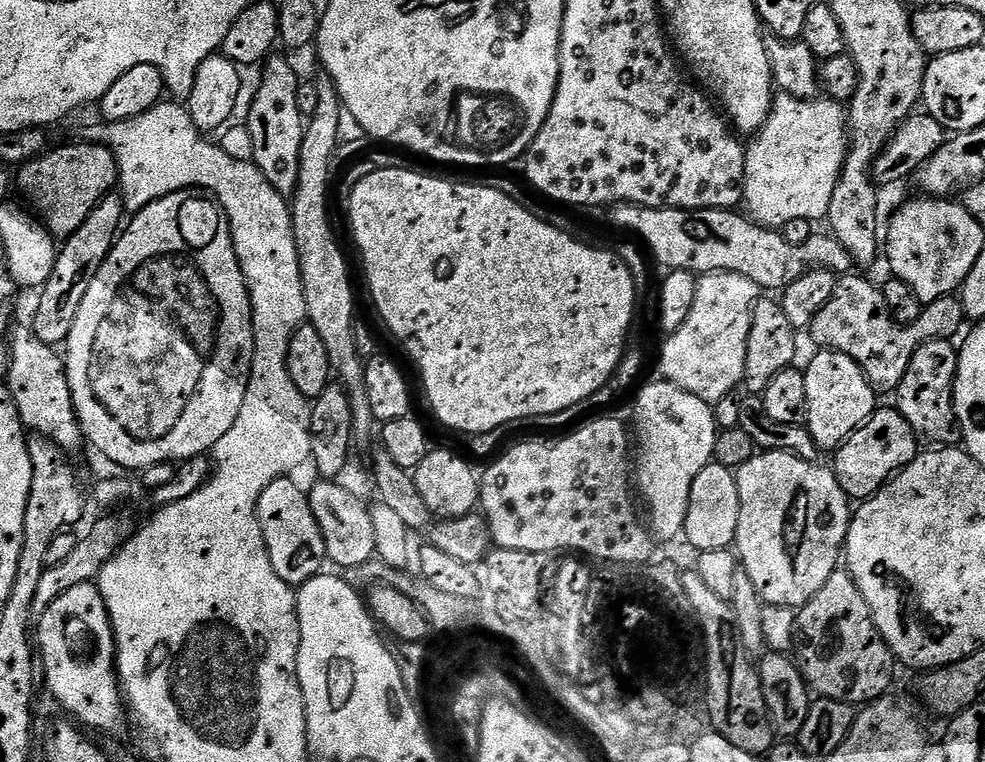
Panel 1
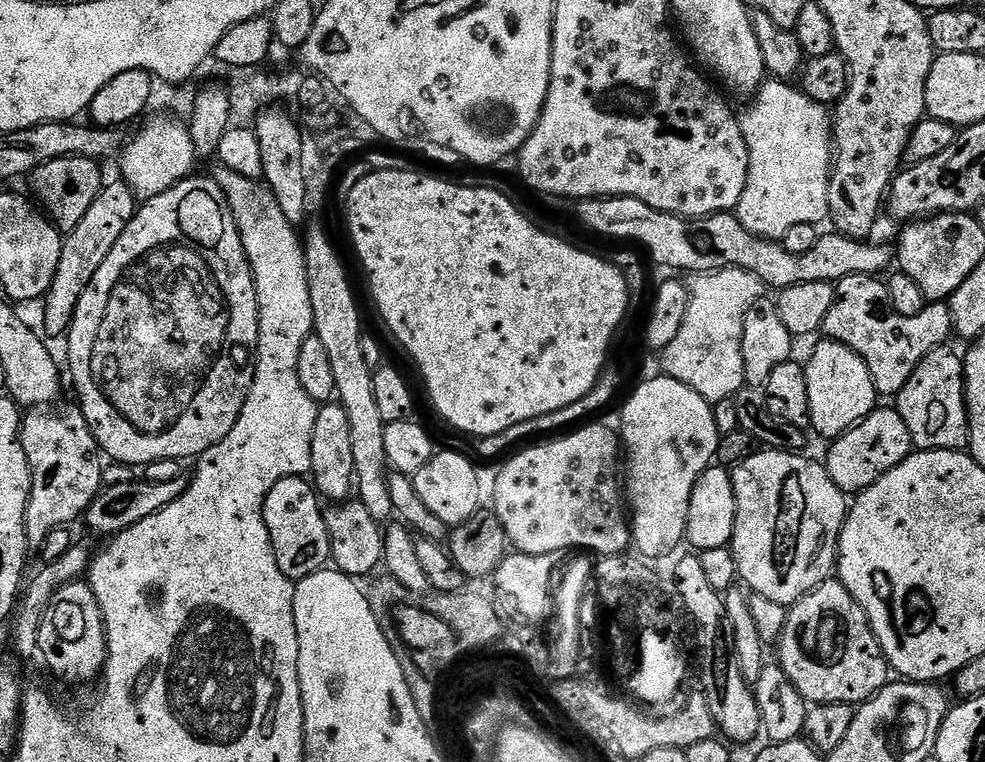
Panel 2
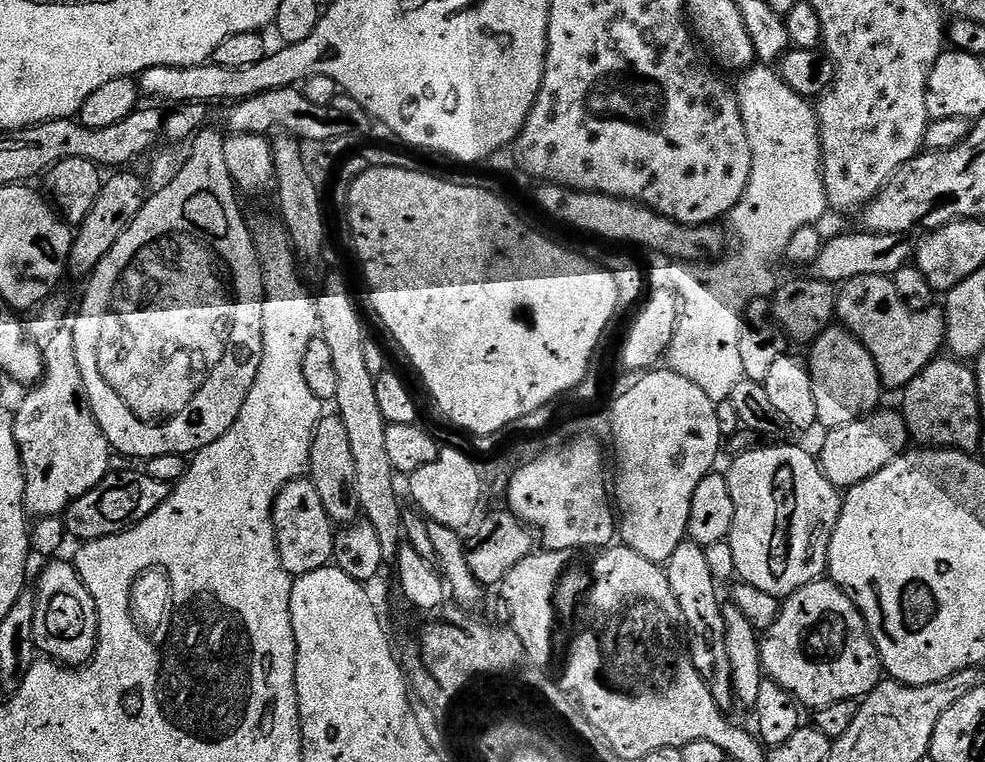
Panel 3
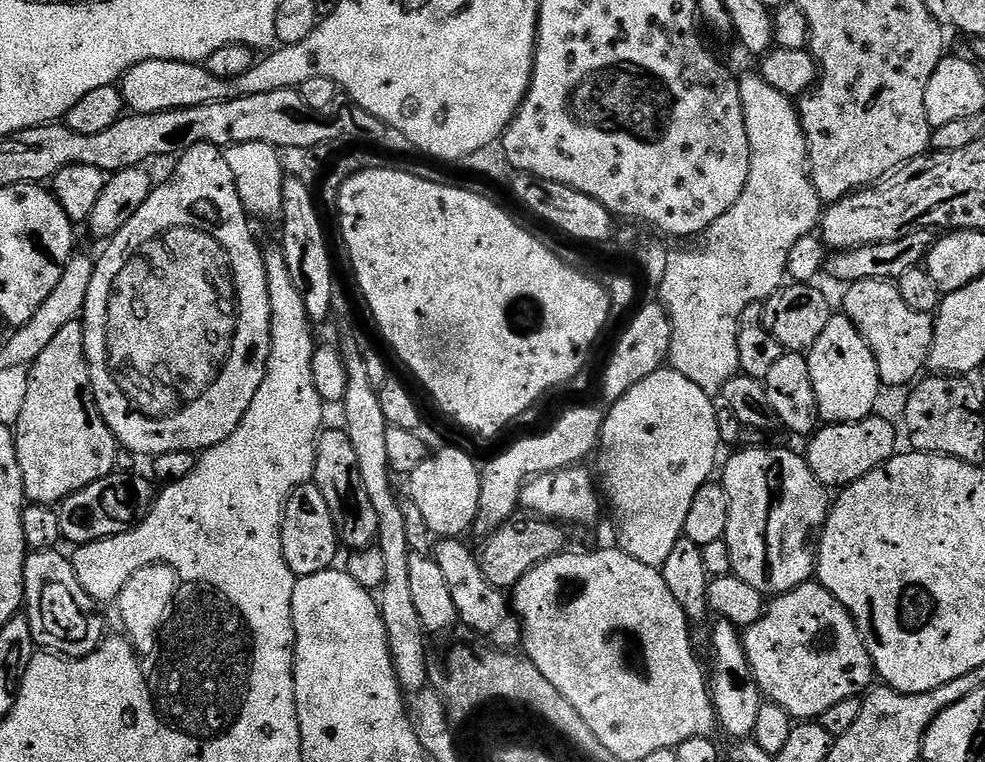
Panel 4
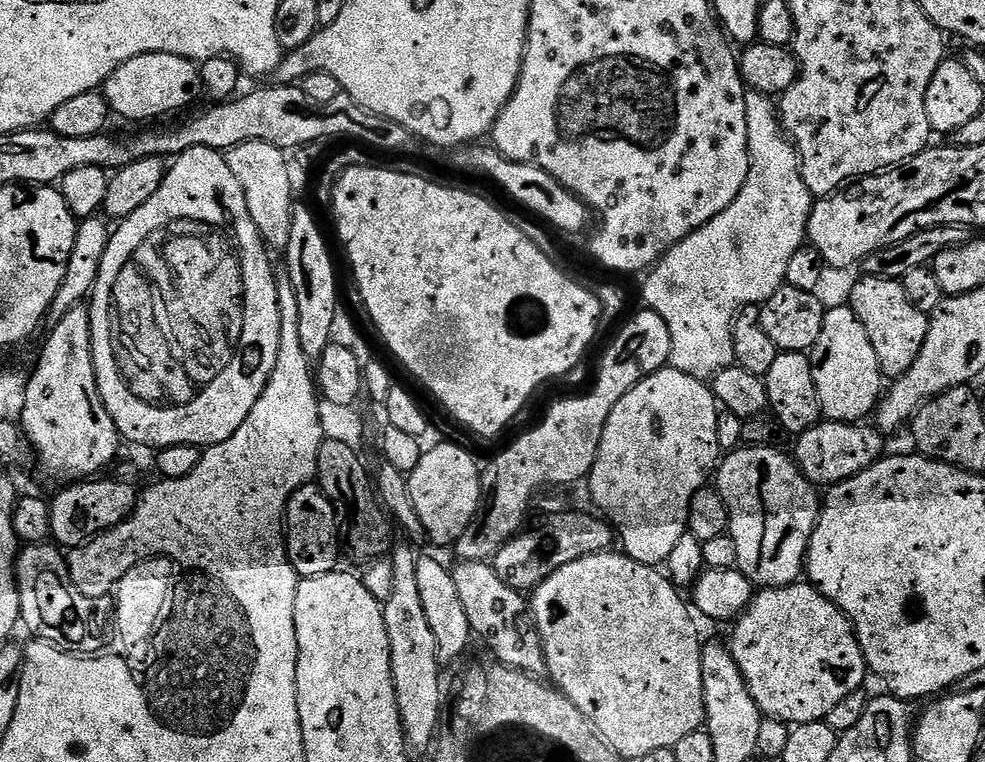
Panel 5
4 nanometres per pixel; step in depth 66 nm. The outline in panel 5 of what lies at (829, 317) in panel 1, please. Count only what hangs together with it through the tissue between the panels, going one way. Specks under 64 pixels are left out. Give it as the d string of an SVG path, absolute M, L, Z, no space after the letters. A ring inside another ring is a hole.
M885 276L859 277L860 281L852 288L847 303L858 314L858 322L866 326L870 346L878 354L878 366L885 377L904 376L918 358L928 333L929 313L917 310L906 298L906 290L899 280L887 280Z

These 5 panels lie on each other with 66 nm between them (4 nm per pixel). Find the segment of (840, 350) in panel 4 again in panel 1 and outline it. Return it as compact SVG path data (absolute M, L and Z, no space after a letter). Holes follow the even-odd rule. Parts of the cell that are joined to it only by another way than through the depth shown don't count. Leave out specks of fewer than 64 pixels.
M820 350L803 369L806 378L806 427L814 438L817 448L835 450L847 442L860 427L877 411L878 393L870 386L858 362L841 352Z

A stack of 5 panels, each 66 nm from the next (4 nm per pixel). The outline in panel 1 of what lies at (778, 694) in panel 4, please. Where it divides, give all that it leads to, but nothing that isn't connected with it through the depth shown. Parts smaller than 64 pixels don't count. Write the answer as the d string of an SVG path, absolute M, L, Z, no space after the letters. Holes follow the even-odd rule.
M847 570L826 578L826 586L810 598L796 614L799 669L817 697L841 700L853 706L871 704L889 691L894 657L882 638L862 590Z

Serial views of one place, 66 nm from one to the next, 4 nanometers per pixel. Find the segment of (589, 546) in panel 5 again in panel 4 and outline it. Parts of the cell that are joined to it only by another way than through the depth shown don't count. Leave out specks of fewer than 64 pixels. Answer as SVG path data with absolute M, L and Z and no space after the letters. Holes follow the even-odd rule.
M543 518L520 519L506 521L498 531L483 541L484 549L479 549L478 552L482 574L486 574L488 581L501 590L515 588L518 581L526 578L530 570L534 570L534 566L546 562L551 556L556 556L566 548L564 532L560 529L563 527L557 521Z

